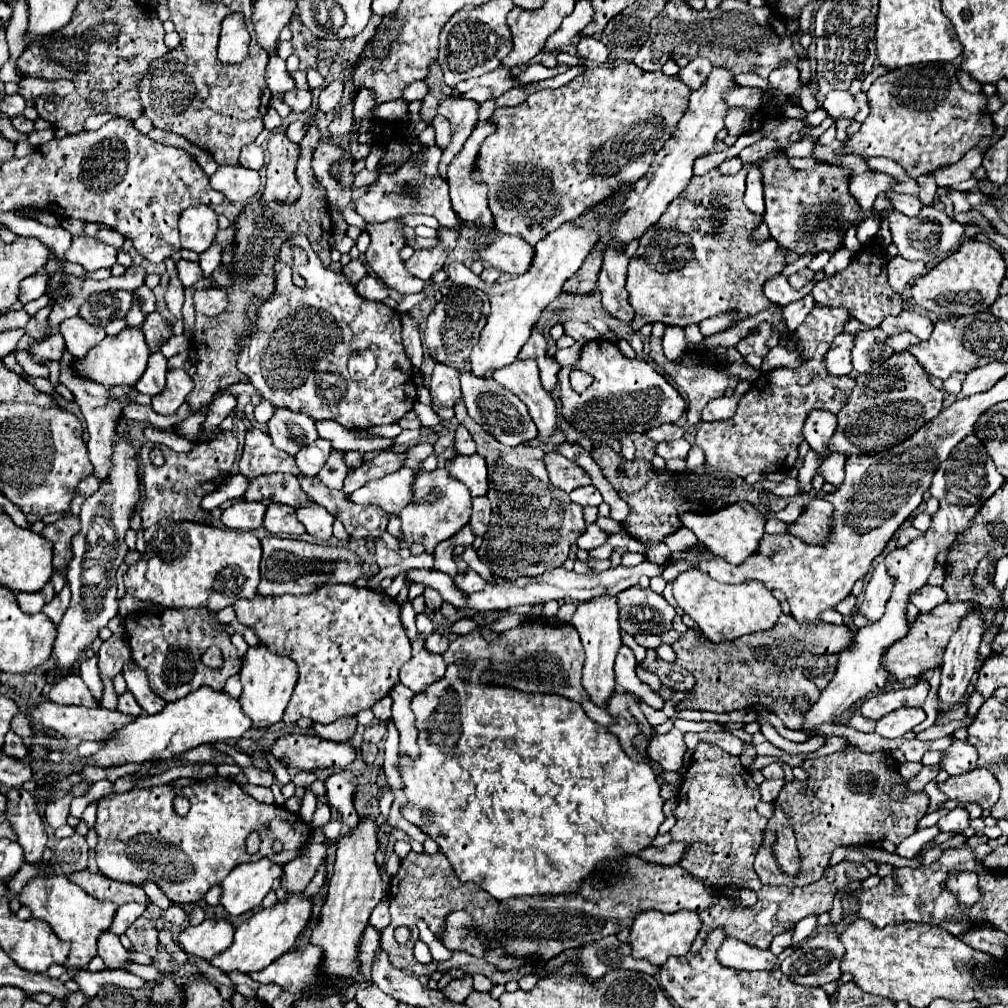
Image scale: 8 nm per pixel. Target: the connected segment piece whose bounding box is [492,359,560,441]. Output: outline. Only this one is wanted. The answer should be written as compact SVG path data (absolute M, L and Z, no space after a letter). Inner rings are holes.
M516 359L508 367L494 371L492 377L494 381L498 381L502 387L516 393L524 401L524 405L530 411L530 417L538 427L540 433L538 439L546 441L556 431L560 415L556 411L554 399L540 385L536 363L532 363L532 359L524 359L524 361Z

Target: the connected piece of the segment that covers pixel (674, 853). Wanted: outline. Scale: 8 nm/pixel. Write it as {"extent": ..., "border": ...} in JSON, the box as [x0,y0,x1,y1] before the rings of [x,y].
{"extent":[638,843,684,865],"border":[[[670,843],[664,847],[646,847],[638,853],[638,857],[646,863],[654,863],[654,865],[676,865],[680,861],[684,853],[684,843]]]}

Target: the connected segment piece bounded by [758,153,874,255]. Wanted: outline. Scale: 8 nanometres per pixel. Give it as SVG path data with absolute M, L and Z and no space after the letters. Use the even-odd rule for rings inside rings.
M772 153L768 159L758 163L762 171L764 183L764 199L766 213L764 221L770 229L772 239L776 239L784 249L794 251L798 255L804 253L820 253L824 249L832 251L840 243L842 231L846 231L848 223L842 221L862 221L872 213L862 213L858 203L848 191L824 191L824 187L832 187L832 179L848 181L850 171L838 165L818 165L808 171L798 171L790 167L786 153Z

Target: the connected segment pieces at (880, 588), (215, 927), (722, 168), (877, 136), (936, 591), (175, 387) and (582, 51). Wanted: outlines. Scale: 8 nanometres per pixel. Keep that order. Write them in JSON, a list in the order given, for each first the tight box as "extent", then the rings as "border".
[{"extent":[860,563,896,621],"border":[[[876,563],[864,587],[864,601],[860,605],[860,613],[864,613],[870,621],[878,621],[884,615],[884,605],[888,601],[888,595],[892,593],[894,581],[896,579],[888,573],[886,563]]]},{"extent":[178,919,236,961],"border":[[[204,919],[200,925],[186,927],[178,935],[178,941],[182,943],[186,953],[210,961],[230,947],[234,931],[236,927],[228,919]]]},{"extent":[718,157,744,175],"border":[[[734,157],[734,159],[726,159],[724,163],[720,163],[720,165],[718,165],[718,171],[720,171],[722,175],[734,175],[734,173],[740,171],[742,165],[744,165],[744,163],[742,163],[738,157]]]},{"extent":[848,63,992,175],"border":[[[918,63],[910,67],[892,69],[890,73],[878,77],[868,89],[870,115],[866,117],[862,129],[848,137],[848,153],[862,157],[888,157],[904,167],[908,175],[924,175],[942,165],[956,163],[982,139],[992,139],[992,115],[986,111],[988,97],[980,91],[970,95],[962,89],[952,63]]]},{"extent":[910,585,946,613],"border":[[[924,585],[918,591],[912,593],[910,601],[920,609],[920,613],[928,613],[932,611],[936,605],[946,601],[946,591],[942,587],[932,587],[932,585]]]},{"extent":[152,369,192,415],"border":[[[170,369],[166,375],[164,391],[152,399],[152,409],[160,415],[174,415],[176,409],[186,401],[192,387],[192,377],[184,369]]]},{"extent":[578,35,608,65],"border":[[[582,35],[580,41],[578,41],[578,55],[580,57],[586,57],[588,61],[596,63],[596,65],[602,65],[606,59],[608,59],[608,49],[602,41],[598,41],[596,37],[590,37],[590,35]]]}]

